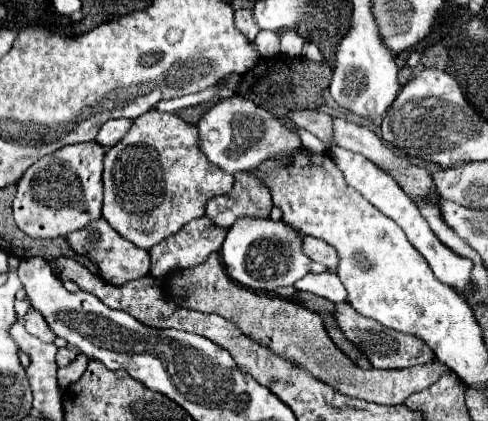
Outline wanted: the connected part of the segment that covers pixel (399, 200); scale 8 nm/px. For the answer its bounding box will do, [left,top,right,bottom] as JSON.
[330,146,470,292]

